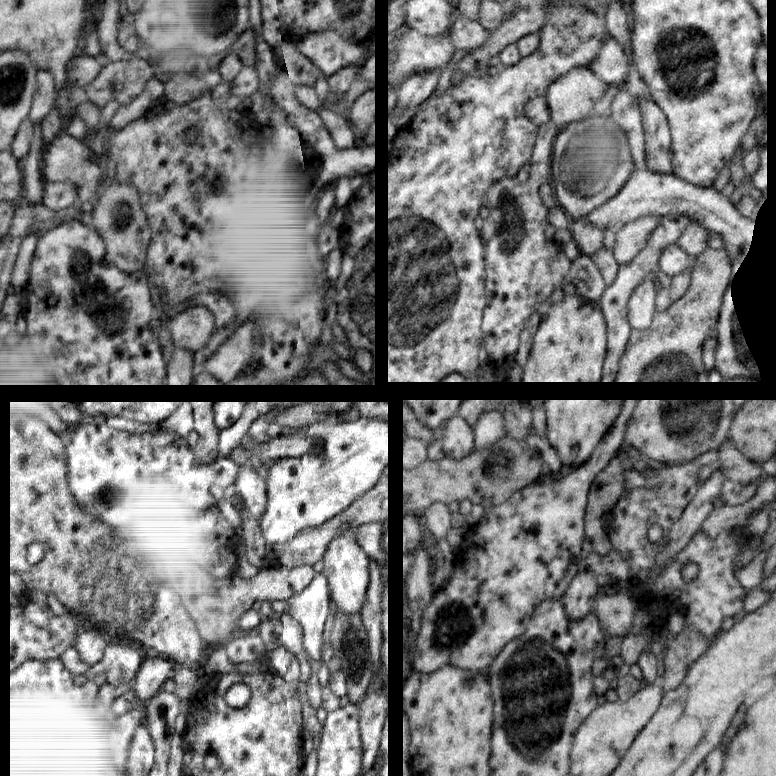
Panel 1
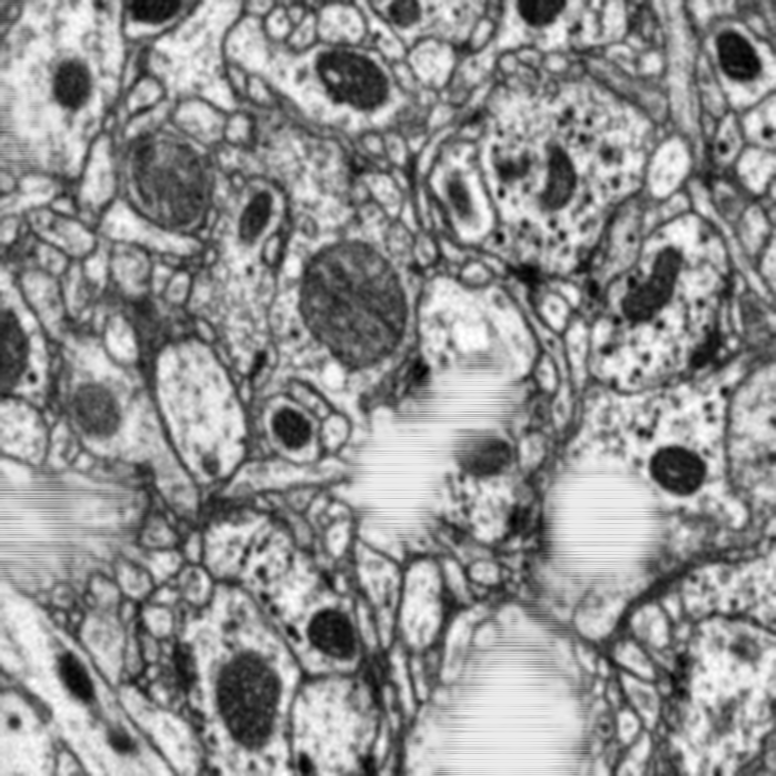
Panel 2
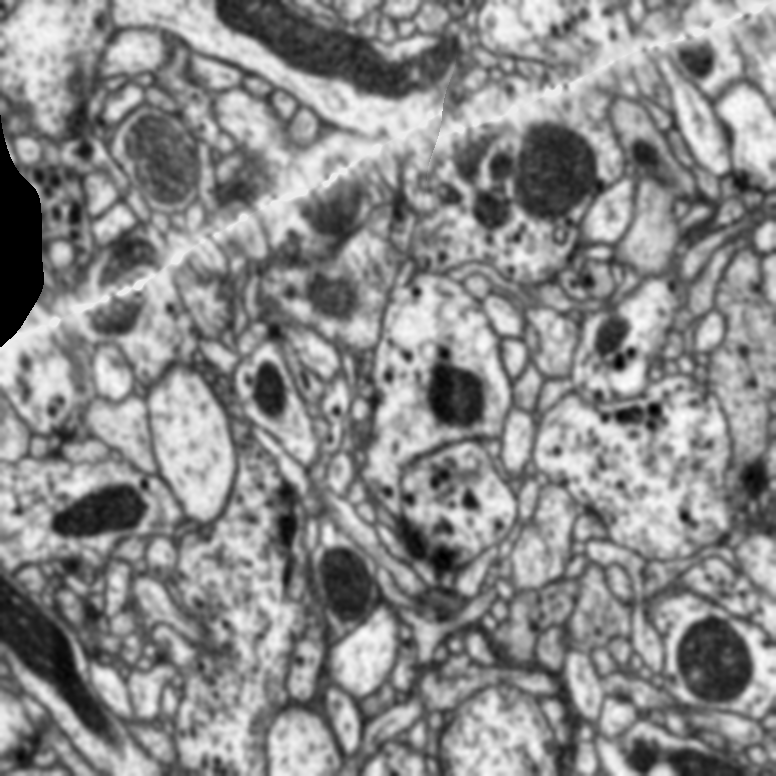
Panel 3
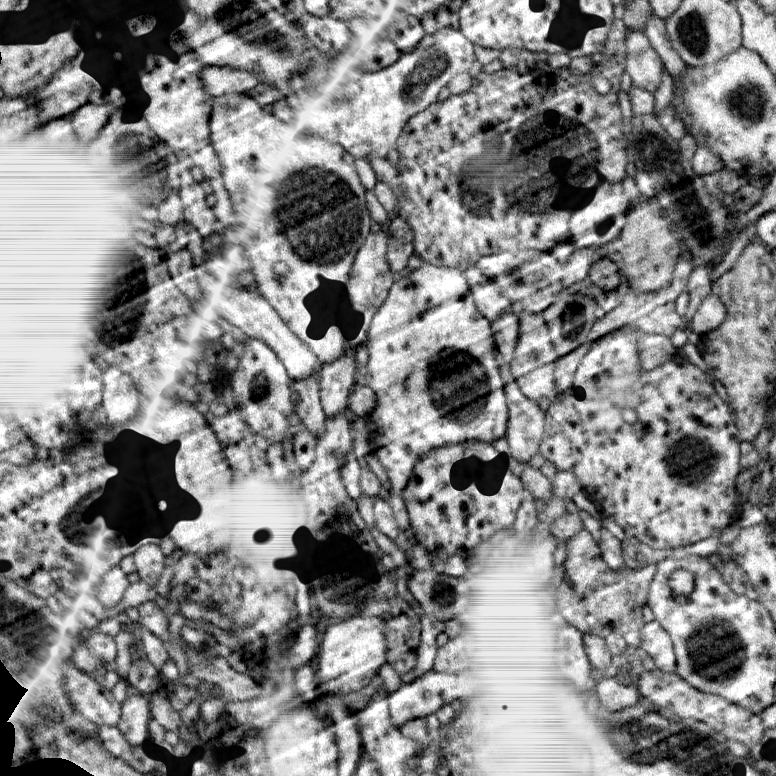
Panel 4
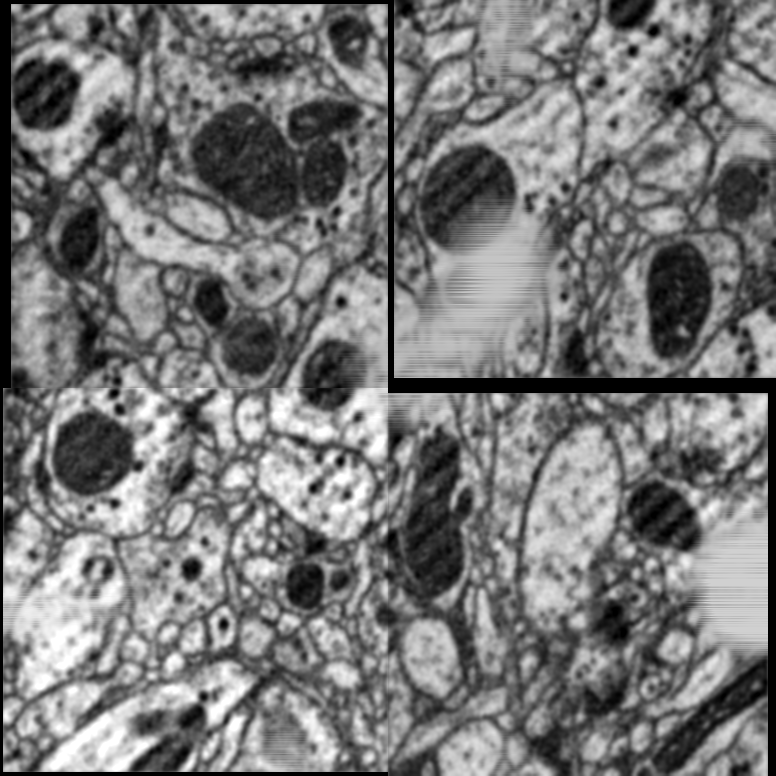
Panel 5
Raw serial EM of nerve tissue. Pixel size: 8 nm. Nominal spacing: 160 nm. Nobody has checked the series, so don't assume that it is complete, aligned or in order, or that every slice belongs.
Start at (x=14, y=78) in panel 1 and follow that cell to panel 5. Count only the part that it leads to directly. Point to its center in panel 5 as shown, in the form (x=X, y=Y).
(x=84, y=15)

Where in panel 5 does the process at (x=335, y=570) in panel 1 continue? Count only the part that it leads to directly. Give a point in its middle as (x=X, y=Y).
(x=434, y=663)

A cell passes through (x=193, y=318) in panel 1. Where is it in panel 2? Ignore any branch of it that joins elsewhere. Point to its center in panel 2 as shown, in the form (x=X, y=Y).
(x=554, y=312)

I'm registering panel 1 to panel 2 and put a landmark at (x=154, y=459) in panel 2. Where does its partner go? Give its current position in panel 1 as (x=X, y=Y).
(x=636, y=455)

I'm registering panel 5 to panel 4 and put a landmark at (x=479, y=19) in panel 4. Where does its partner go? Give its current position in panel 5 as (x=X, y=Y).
(x=302, y=14)

